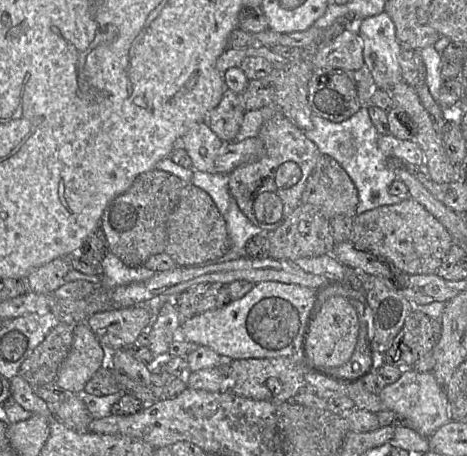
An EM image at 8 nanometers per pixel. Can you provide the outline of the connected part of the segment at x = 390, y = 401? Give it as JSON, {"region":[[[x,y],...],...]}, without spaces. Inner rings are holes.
{"region":[[[405,368],[396,382],[383,388],[379,398],[385,409],[403,415],[410,421],[410,428],[423,437],[429,438],[450,420],[446,390],[439,385],[433,373],[419,373]]]}

